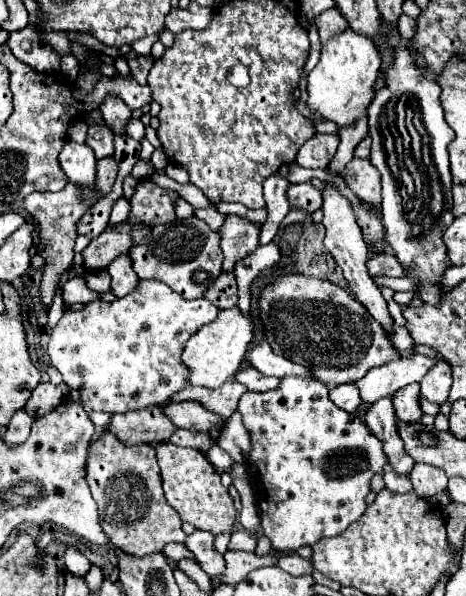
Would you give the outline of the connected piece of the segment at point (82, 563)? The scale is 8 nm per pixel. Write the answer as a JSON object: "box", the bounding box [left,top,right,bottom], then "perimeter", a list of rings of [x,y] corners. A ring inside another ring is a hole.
{"box":[64,548,90,576],"perimeter":[[[68,548],[66,550],[66,554],[64,554],[64,564],[66,564],[66,570],[70,572],[70,574],[74,574],[74,576],[86,576],[88,574],[88,570],[90,570],[90,562],[88,562],[88,558],[80,552],[80,550],[76,550],[76,548]]]}

